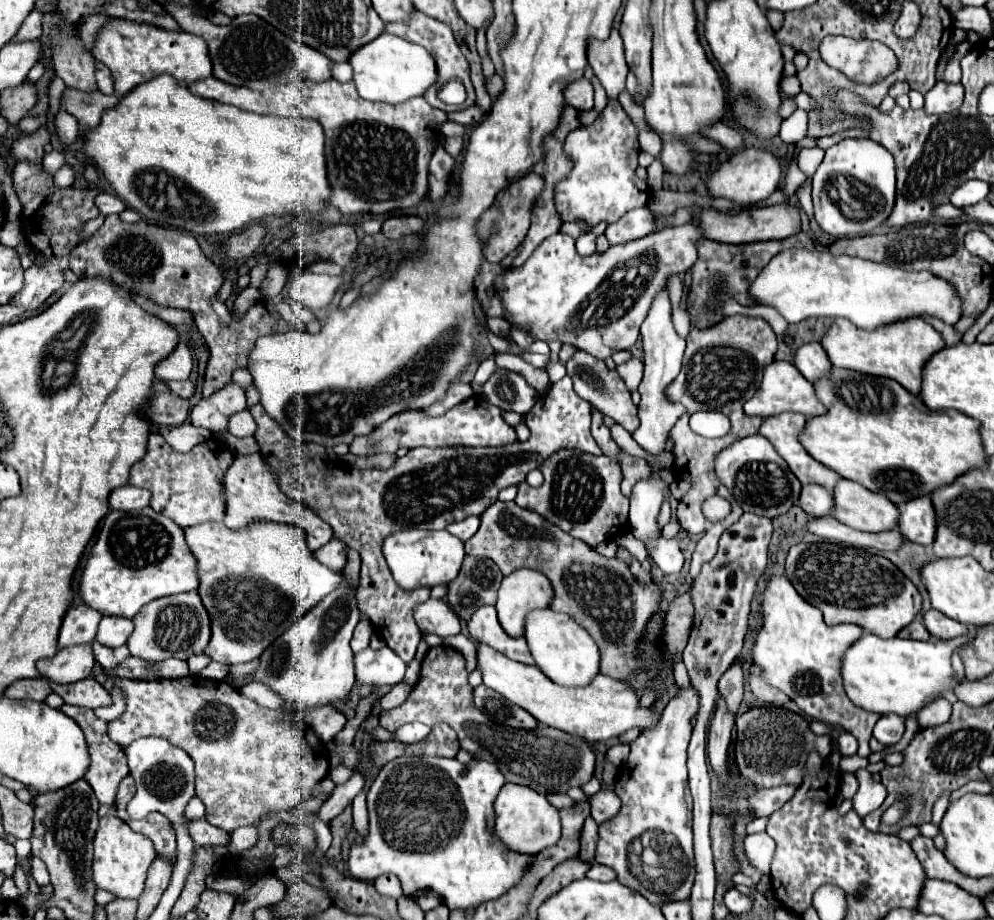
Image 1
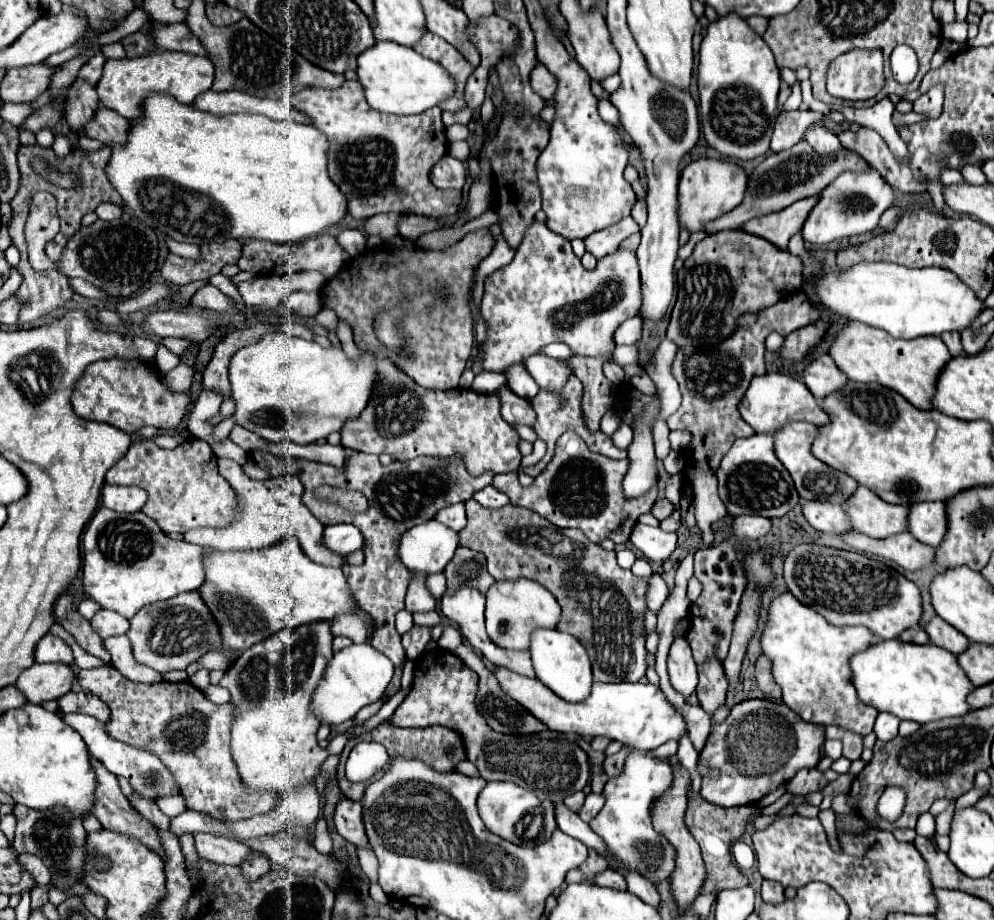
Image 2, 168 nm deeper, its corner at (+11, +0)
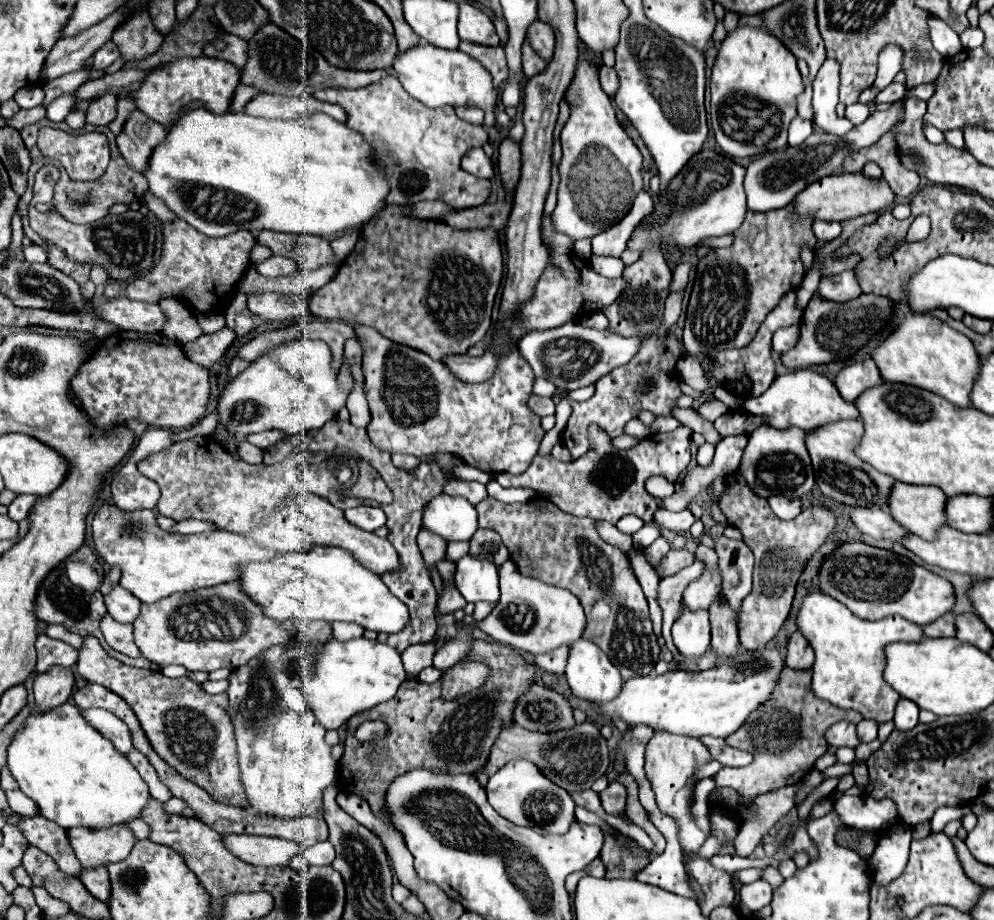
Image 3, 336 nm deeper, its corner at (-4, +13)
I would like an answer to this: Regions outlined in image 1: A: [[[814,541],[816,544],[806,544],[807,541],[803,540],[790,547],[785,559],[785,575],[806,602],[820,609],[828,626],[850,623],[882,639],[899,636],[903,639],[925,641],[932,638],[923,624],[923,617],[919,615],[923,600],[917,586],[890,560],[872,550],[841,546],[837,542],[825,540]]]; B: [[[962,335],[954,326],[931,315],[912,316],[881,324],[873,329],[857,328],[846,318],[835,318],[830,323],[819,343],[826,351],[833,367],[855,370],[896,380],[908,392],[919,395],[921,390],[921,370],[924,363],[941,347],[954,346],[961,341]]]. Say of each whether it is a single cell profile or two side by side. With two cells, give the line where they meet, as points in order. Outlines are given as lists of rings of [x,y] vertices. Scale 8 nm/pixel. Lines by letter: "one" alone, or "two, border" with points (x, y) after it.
A: two, border (918, 615), (905, 625), (897, 635)
B: two, border (920, 317), (939, 333), (945, 344)

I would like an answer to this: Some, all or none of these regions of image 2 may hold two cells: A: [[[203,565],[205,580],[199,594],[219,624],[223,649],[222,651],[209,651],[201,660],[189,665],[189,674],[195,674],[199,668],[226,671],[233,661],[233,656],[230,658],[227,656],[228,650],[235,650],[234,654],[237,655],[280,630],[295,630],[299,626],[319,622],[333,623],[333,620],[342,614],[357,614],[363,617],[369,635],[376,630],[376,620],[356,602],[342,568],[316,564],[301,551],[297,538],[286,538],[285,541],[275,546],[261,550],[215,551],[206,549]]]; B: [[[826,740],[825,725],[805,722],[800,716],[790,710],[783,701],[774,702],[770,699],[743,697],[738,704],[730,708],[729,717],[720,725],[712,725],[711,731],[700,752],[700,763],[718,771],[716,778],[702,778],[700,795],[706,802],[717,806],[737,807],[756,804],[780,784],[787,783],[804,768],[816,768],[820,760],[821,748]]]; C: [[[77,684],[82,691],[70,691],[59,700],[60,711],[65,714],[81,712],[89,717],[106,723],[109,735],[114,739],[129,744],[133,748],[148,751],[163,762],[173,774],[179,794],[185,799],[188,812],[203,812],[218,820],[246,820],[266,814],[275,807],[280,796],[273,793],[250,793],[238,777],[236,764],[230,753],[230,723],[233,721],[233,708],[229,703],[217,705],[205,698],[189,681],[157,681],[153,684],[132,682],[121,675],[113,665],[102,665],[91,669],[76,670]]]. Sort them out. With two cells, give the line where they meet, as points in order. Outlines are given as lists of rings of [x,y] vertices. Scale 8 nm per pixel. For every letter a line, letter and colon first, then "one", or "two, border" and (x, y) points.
A: one
B: one
C: two, border (82, 691), (85, 690), (93, 693), (106, 705), (110, 715), (109, 720), (105, 722)

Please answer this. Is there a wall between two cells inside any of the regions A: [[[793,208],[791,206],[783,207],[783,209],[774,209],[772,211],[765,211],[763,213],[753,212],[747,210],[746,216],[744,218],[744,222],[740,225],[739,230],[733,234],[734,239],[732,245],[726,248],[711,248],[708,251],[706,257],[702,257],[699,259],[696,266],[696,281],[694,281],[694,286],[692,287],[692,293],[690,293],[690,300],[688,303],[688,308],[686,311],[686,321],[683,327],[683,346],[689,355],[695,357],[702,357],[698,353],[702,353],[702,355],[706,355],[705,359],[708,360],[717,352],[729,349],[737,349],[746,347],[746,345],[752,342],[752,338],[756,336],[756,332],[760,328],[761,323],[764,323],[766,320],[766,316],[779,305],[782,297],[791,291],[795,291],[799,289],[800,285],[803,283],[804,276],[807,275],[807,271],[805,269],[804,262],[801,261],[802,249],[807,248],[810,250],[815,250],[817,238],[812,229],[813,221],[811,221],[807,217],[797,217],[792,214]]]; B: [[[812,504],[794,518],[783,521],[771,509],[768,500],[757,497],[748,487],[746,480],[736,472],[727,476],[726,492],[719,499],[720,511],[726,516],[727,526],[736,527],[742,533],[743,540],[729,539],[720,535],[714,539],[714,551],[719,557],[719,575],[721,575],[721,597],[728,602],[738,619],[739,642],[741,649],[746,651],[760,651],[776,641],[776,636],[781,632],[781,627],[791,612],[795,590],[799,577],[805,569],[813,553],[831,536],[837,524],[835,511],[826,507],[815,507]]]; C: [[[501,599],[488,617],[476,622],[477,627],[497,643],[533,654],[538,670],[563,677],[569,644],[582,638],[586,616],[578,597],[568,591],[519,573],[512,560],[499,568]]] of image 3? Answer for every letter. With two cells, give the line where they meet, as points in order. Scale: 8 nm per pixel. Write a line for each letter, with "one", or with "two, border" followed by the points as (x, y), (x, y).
A: one
B: two, border (743, 540), (753, 555), (754, 566), (750, 592), (741, 601), (739, 613), (736, 617)
C: two, border (568, 646), (562, 644), (551, 651), (533, 654)

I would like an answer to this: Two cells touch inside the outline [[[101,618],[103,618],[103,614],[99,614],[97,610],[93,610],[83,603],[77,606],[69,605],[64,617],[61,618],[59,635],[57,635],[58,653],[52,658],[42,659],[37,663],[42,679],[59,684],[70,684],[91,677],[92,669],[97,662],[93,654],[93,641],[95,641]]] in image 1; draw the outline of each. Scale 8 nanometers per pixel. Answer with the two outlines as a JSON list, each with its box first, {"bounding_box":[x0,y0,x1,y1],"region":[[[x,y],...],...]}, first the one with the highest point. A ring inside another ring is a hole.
[{"bounding_box":[58,603,103,649],"region":[[[81,603],[69,605],[61,618],[58,637],[58,649],[76,644],[93,643],[103,614]]]},{"bounding_box":[37,643,95,684],"region":[[[83,643],[58,649],[52,658],[38,661],[37,667],[42,679],[70,684],[91,677],[95,662],[93,643]]]}]

